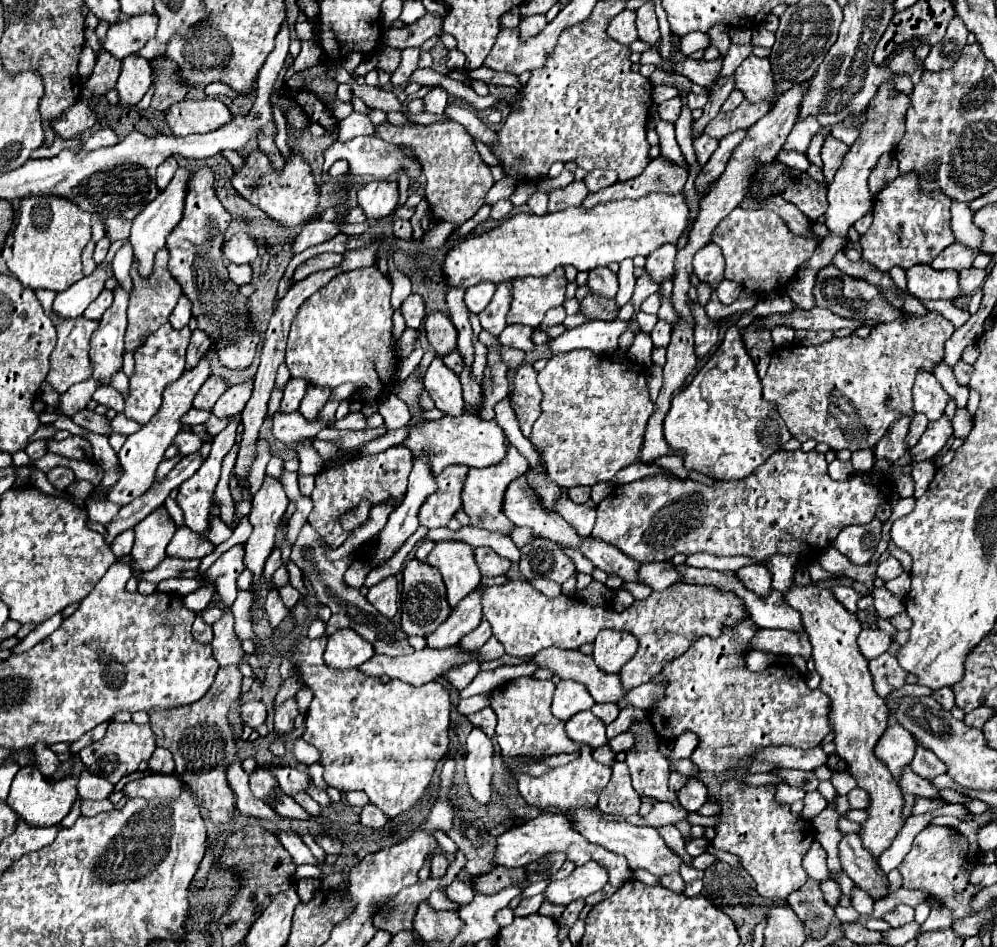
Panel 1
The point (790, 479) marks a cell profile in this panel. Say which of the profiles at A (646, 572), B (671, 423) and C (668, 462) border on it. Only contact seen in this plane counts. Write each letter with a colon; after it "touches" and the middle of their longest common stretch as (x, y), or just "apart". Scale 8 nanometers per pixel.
A: touches (655, 561)
B: touches (750, 473)
C: touches (675, 475)

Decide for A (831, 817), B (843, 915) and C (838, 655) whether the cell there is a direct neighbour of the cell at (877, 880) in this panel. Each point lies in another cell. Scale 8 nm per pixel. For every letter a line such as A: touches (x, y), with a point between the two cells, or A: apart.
A: touches (838, 853)
B: apart
C: touches (865, 846)

